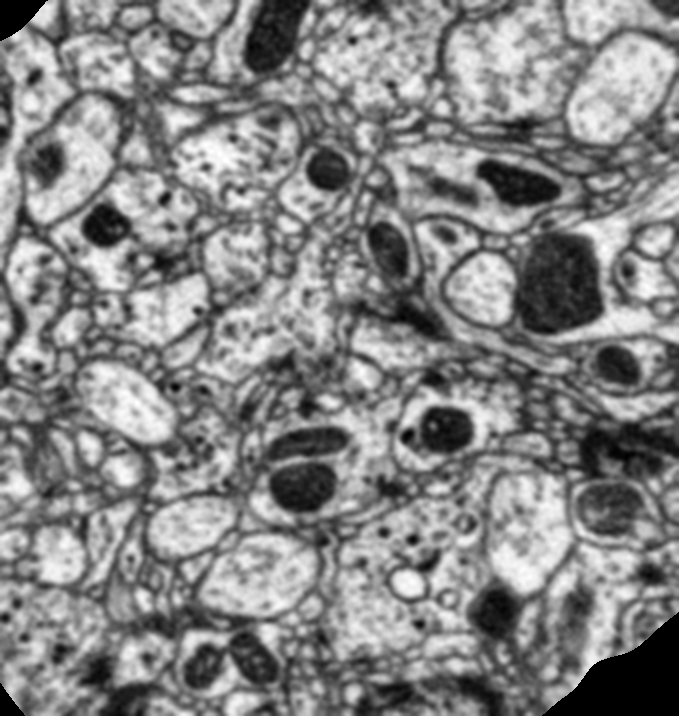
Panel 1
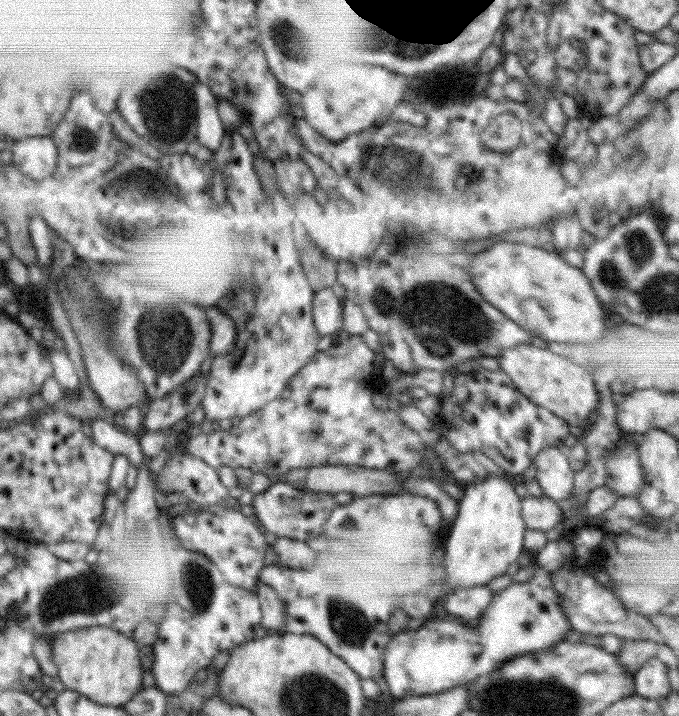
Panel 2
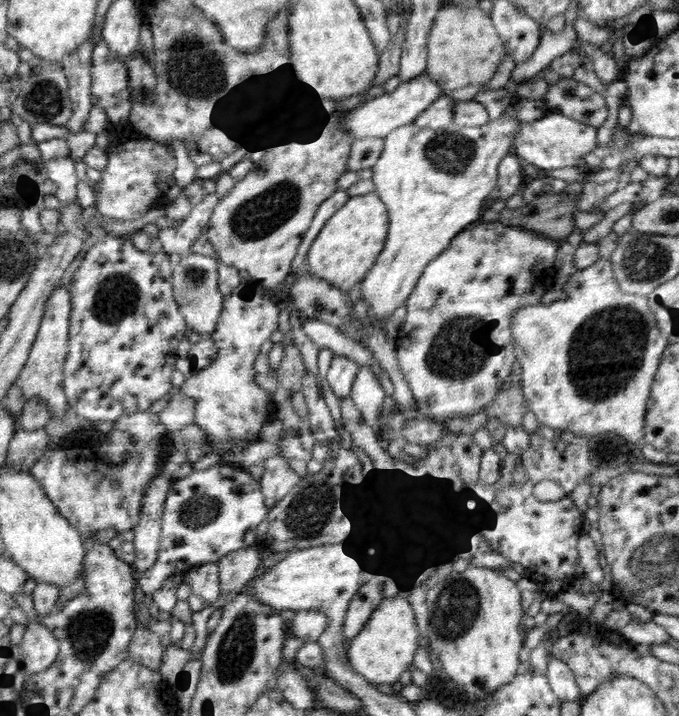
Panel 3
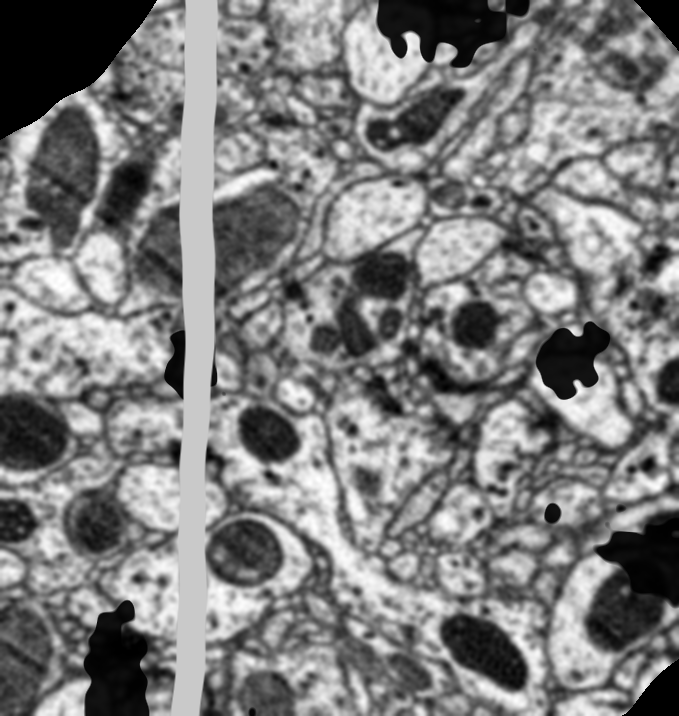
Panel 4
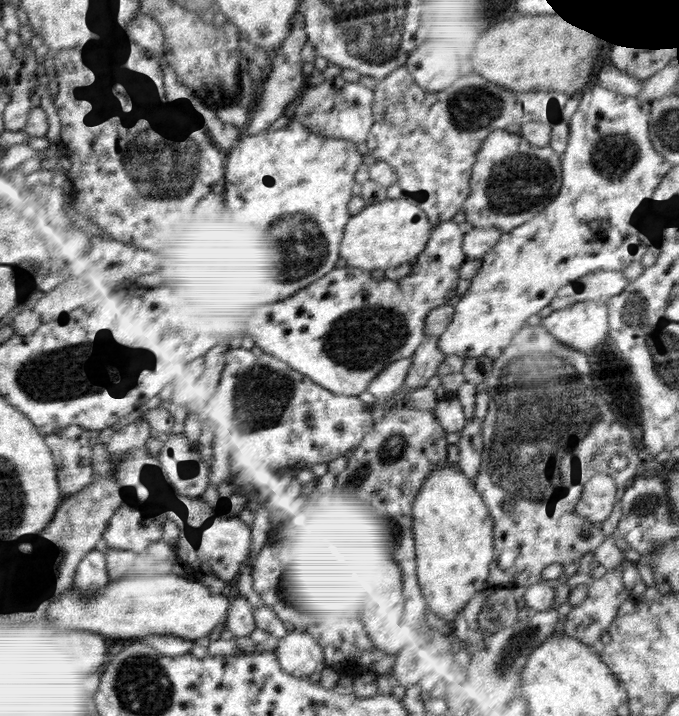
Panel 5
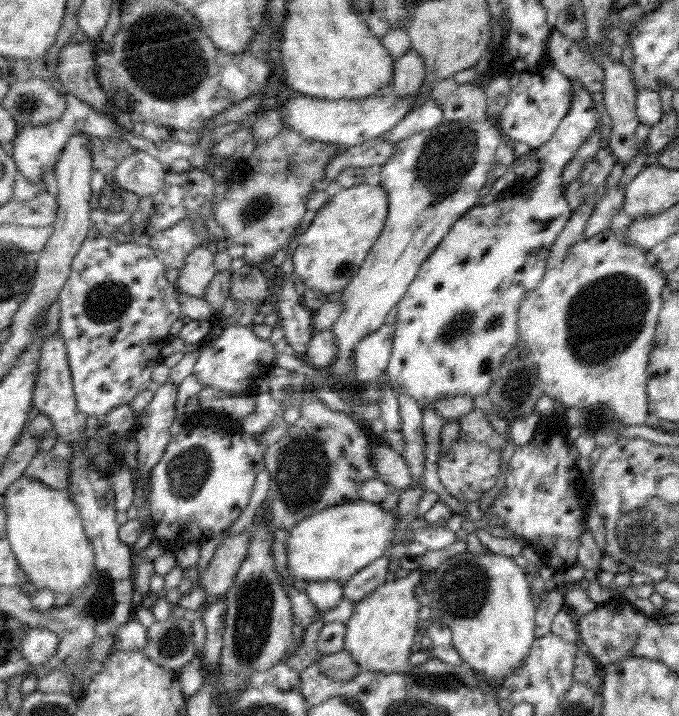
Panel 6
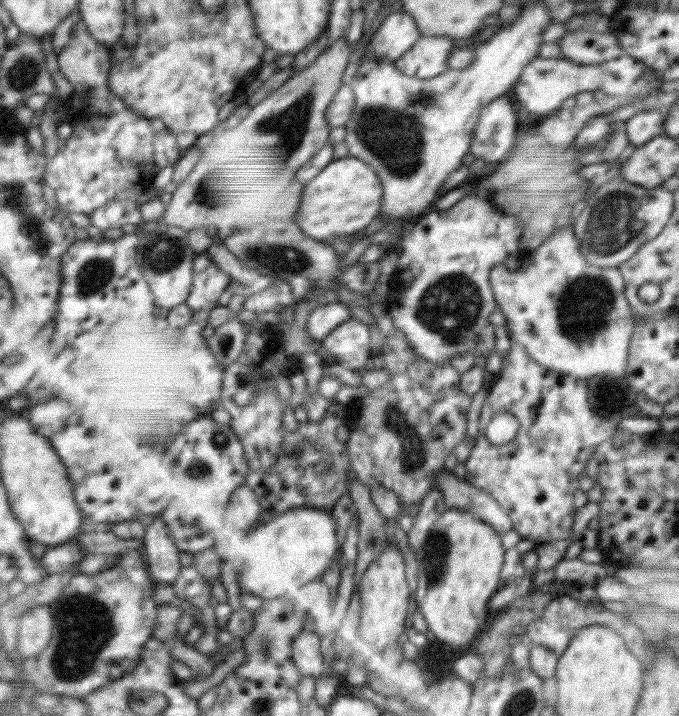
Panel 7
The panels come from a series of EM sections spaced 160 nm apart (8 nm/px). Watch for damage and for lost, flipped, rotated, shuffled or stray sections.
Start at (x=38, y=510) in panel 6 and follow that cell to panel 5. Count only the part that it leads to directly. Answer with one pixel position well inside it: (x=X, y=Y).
(x=9, y=491)

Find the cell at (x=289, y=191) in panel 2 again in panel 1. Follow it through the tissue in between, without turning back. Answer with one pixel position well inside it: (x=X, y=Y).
(x=535, y=444)

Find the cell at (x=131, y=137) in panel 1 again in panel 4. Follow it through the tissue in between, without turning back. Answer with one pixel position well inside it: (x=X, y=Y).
(x=518, y=568)

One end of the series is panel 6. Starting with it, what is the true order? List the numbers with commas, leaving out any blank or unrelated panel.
6, 3, 7, 1, 2, 4, 5

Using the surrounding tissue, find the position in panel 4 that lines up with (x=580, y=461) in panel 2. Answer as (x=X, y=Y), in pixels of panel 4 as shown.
(x=552, y=262)

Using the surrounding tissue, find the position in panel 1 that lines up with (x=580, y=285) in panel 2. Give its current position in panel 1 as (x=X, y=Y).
(x=263, y=603)

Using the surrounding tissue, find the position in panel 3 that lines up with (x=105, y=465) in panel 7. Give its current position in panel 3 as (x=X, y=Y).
(x=96, y=491)

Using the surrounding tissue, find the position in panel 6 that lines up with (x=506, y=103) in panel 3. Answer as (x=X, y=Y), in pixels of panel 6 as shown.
(x=509, y=80)

